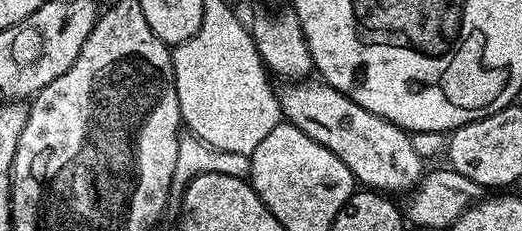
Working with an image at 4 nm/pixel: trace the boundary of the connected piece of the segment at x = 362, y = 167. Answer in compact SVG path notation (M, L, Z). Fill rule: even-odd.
M303 81L290 86L293 88L283 95L282 116L307 133L307 137L331 149L331 153L335 153L335 157L351 169L354 180L362 188L378 193L412 192L423 178L423 160L415 149L411 149L409 135L388 119L380 119L324 82L311 82Z

